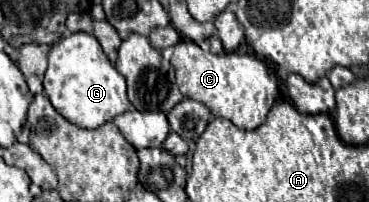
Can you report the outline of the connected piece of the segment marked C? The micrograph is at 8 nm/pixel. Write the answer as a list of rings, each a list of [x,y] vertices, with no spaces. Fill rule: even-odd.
[[[171,25],[157,27],[149,33],[149,43],[157,51],[162,51],[162,57],[170,59],[171,65],[175,67],[177,87],[185,97],[203,103],[215,117],[229,119],[239,129],[251,131],[257,129],[261,123],[265,123],[265,117],[277,99],[277,81],[269,77],[267,65],[263,61],[259,61],[253,55],[241,55],[241,53],[215,55],[203,51],[193,41],[187,39],[179,41],[179,39],[181,39],[179,33]]]

